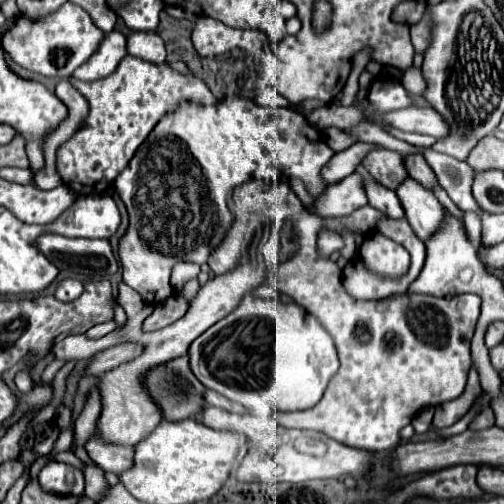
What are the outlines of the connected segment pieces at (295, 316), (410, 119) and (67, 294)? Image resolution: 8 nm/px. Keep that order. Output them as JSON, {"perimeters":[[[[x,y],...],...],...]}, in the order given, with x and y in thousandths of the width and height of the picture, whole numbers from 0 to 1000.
{"perimeters":[[[[494,585],[482,589],[478,605],[458,625],[395,665],[379,681],[375,700],[379,732],[411,772],[423,772],[494,812],[510,808],[510,780],[518,780],[534,808],[550,815],[617,812],[637,796],[653,756],[673,736],[673,712],[661,673],[621,625],[609,625],[609,617],[601,617],[601,609],[593,609],[589,601],[565,605],[558,597],[518,597],[498,593]]],[[[808,212],[800,220],[784,220],[784,228],[776,228],[776,244],[796,260],[859,268],[867,276],[895,264],[891,244],[859,212]]],[[[125,554],[113,569],[109,589],[125,601],[137,601],[137,597],[149,597],[161,581],[165,581],[165,565],[153,554]]]]}

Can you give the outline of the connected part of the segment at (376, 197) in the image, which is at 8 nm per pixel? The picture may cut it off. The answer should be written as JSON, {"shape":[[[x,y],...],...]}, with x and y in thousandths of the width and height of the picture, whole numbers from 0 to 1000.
{"shape":[[[728,359],[728,391],[732,407],[756,423],[764,423],[776,435],[804,435],[800,407],[784,379],[768,379],[764,371],[752,371],[752,363]]]}

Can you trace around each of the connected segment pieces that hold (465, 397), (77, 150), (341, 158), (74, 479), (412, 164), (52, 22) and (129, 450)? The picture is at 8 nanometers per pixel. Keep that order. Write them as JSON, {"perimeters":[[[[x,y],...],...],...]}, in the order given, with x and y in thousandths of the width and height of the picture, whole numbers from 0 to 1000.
{"perimeters":[[[[935,728],[931,736],[931,756],[927,756],[927,768],[919,776],[919,784],[903,796],[891,796],[891,800],[879,800],[863,812],[863,827],[859,827],[859,847],[863,851],[883,851],[883,847],[895,847],[899,839],[907,839],[938,804],[946,780],[954,780],[954,764],[950,764],[950,744],[942,736],[942,728]]],[[[252,109],[216,153],[181,165],[141,157],[141,165],[149,165],[149,173],[157,173],[157,181],[165,181],[181,204],[173,244],[165,244],[165,252],[117,296],[113,308],[117,347],[125,363],[153,387],[208,383],[224,367],[228,351],[256,327],[260,312],[315,244],[315,236],[343,224],[363,200],[391,208],[435,204],[435,196],[399,157],[383,149],[355,149],[327,125],[308,129],[260,109]]],[[[700,284],[692,296],[665,304],[657,312],[657,323],[649,323],[649,331],[641,331],[641,355],[649,355],[649,367],[681,359],[744,296],[752,296],[752,288],[740,288],[740,284]]],[[[101,915],[77,935],[77,962],[101,982],[165,982],[169,946],[161,931]]],[[[812,308],[812,312],[804,312],[804,323],[808,323],[808,339],[812,339],[815,355],[835,363],[843,375],[859,379],[863,371],[871,371],[871,359],[867,359],[859,335],[847,327],[839,308]]],[[[129,6],[117,22],[101,26],[89,42],[62,42],[54,34],[38,34],[30,54],[14,62],[2,77],[2,93],[22,109],[26,121],[54,133],[65,145],[81,145],[93,153],[141,153],[145,141],[165,129],[204,85],[208,62],[200,62],[173,22],[145,6]]],[[[192,859],[173,875],[169,883],[177,907],[204,931],[224,938],[256,935],[268,923],[268,895],[264,887],[240,887],[240,883],[216,883],[192,867]]]]}

